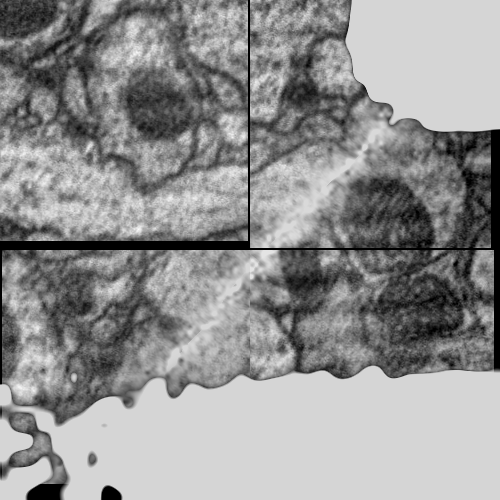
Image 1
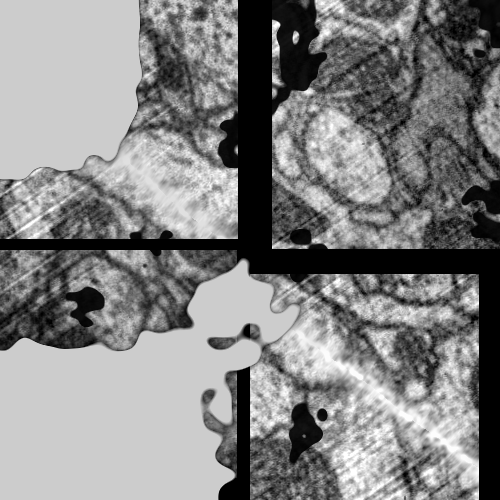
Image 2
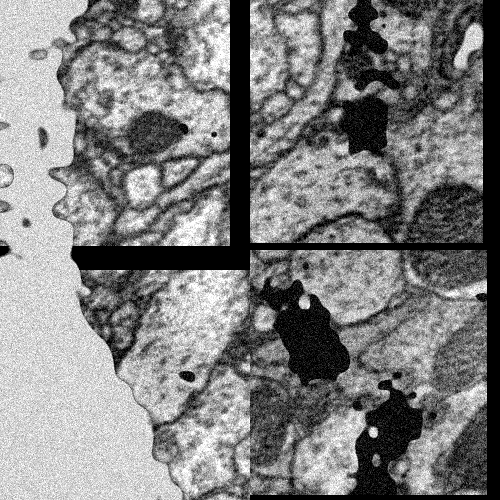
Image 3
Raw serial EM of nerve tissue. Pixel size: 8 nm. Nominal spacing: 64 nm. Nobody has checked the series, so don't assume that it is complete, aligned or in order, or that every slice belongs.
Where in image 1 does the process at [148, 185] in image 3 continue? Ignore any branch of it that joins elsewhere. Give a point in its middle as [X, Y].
[238, 127]

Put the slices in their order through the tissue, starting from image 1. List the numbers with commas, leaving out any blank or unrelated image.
1, 2, 3

